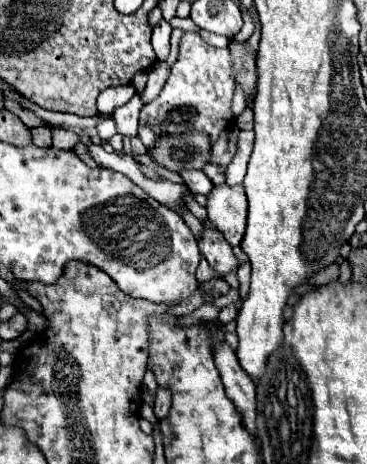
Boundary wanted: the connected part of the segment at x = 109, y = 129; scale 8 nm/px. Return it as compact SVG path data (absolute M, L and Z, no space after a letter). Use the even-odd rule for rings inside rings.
M105 118L105 120L101 120L101 122L99 122L99 126L97 126L97 132L99 132L101 140L109 140L111 136L115 136L115 134L117 134L115 120L113 120L113 118Z

